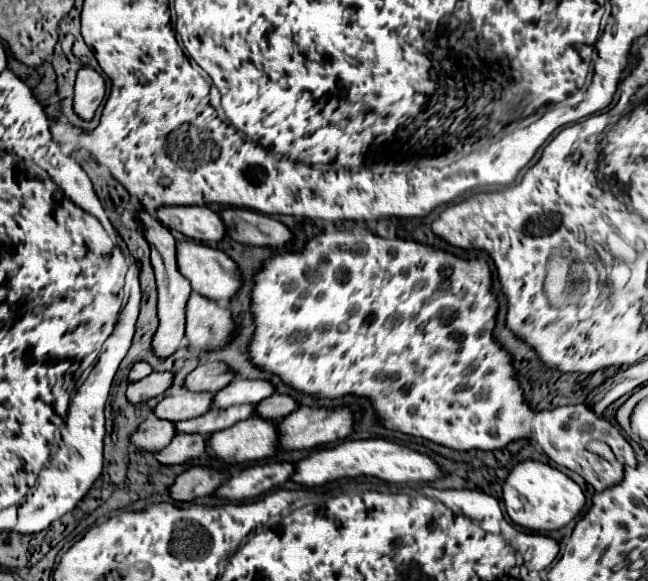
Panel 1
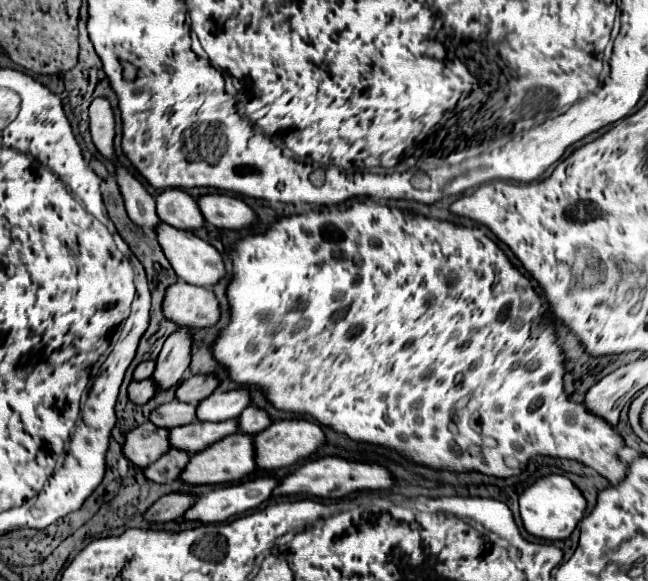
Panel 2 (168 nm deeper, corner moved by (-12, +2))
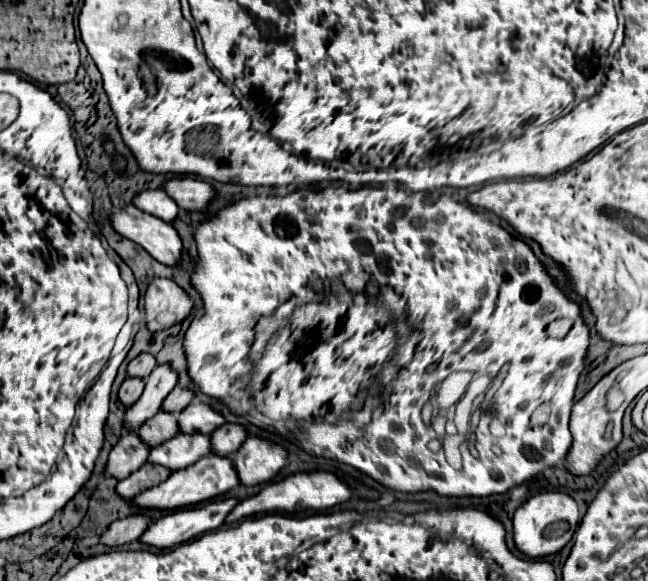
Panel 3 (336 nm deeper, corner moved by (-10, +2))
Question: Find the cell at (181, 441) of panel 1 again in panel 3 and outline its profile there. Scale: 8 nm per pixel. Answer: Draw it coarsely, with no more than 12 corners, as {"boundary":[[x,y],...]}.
{"boundary":[[144,464],[118,482],[116,494],[132,498],[164,482],[164,466]]}

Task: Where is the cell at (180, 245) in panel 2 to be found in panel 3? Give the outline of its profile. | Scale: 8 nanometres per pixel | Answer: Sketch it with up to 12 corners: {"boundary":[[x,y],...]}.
{"boundary":[[132,204],[108,218],[114,232],[158,262],[178,264],[182,242],[168,222]]}

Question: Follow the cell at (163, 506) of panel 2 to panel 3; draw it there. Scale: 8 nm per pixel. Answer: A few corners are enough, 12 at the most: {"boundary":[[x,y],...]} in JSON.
{"boundary":[[144,516],[112,522],[100,536],[104,546],[136,540],[146,528]]}

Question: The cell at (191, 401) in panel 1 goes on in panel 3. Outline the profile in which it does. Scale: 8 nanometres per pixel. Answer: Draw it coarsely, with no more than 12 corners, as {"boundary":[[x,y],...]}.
{"boundary":[[162,412],[146,420],[138,436],[156,448],[178,434],[176,416]]}

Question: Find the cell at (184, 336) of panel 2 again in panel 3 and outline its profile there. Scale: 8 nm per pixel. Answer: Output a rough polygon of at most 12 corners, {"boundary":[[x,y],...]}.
{"boundary":[[160,364],[136,404],[126,410],[124,430],[136,432],[160,412],[178,376]]}

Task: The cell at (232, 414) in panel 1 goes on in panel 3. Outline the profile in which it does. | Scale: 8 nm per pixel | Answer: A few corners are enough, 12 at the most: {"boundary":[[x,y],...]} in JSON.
{"boundary":[[176,434],[150,450],[170,472],[210,454],[210,436]]}

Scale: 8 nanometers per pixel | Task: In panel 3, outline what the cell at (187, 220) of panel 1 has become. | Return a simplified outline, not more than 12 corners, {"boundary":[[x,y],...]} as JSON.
{"boundary":[[144,190],[132,204],[172,222],[176,202],[164,190]]}

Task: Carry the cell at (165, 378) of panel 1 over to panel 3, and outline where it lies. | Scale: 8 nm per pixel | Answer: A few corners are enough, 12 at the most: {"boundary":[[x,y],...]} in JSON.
{"boundary":[[126,378],[118,400],[128,408],[144,390],[142,378]]}

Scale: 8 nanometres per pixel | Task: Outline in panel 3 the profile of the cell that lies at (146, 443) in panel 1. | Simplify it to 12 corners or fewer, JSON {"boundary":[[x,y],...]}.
{"boundary":[[128,432],[112,448],[104,472],[124,480],[150,448]]}

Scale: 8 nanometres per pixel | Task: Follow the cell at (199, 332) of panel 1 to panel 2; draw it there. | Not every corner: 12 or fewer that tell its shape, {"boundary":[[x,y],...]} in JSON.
{"boundary":[[174,284],[164,296],[168,320],[192,328],[220,318],[214,292]]}

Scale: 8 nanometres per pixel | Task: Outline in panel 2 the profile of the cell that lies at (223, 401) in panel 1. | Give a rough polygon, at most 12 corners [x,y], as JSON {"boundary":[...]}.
{"boundary":[[246,388],[216,390],[198,404],[198,420],[238,418],[250,406]]}

